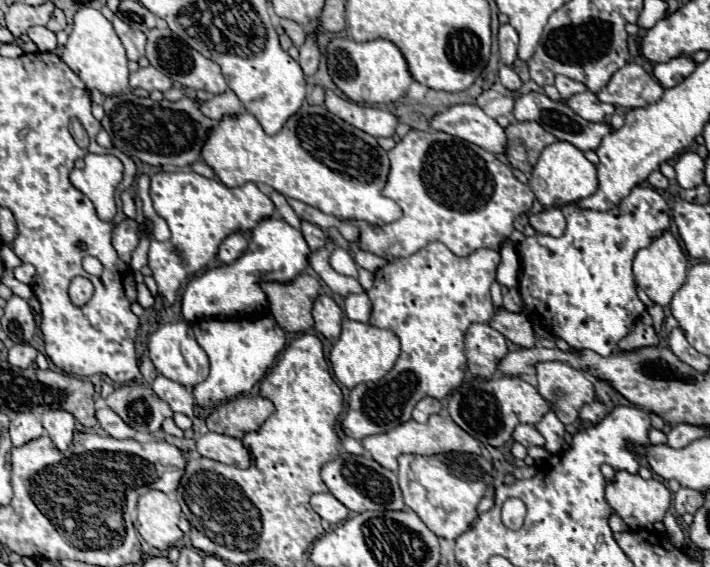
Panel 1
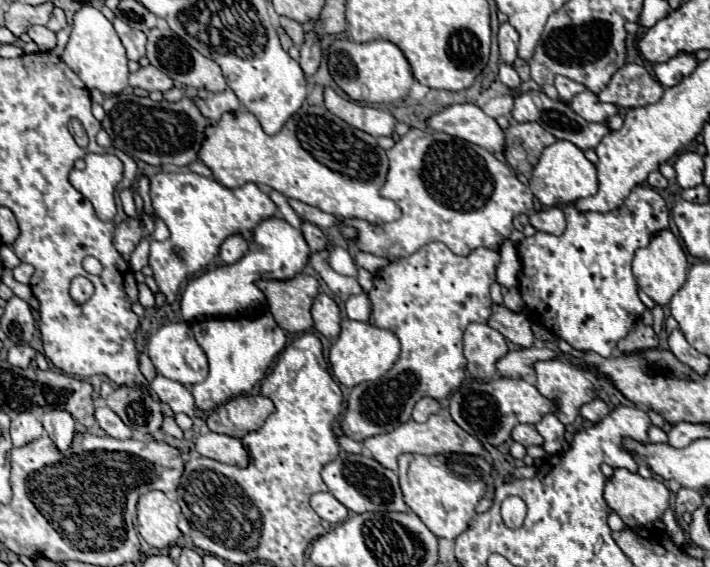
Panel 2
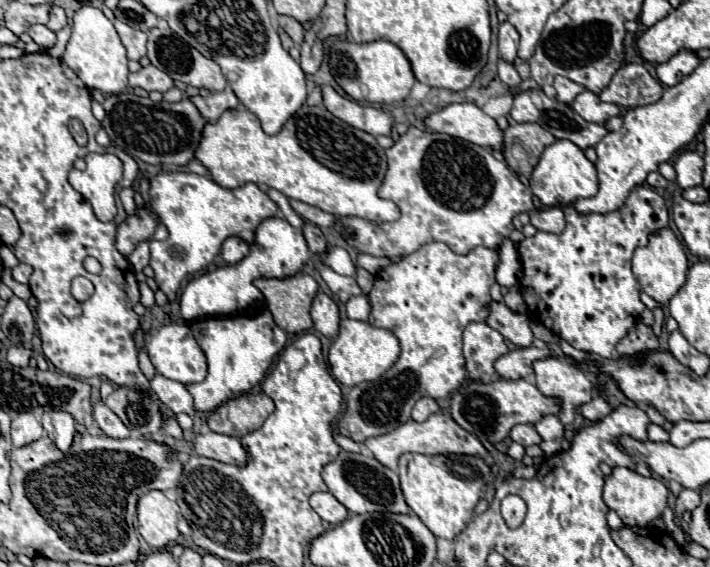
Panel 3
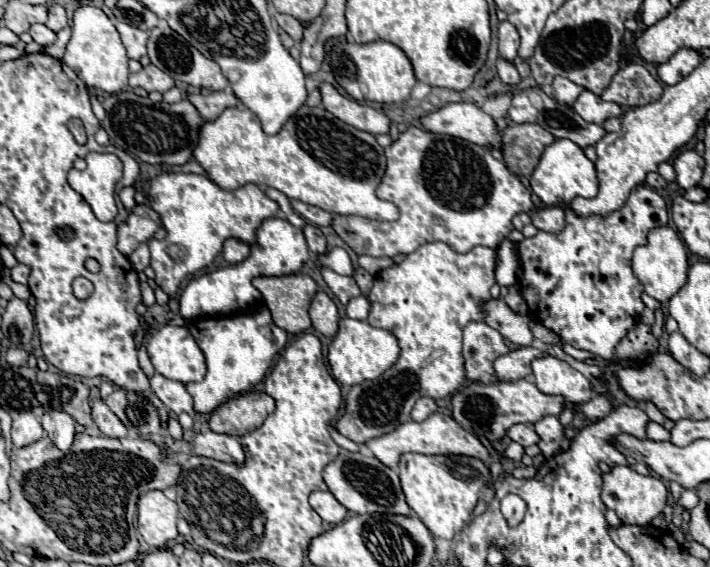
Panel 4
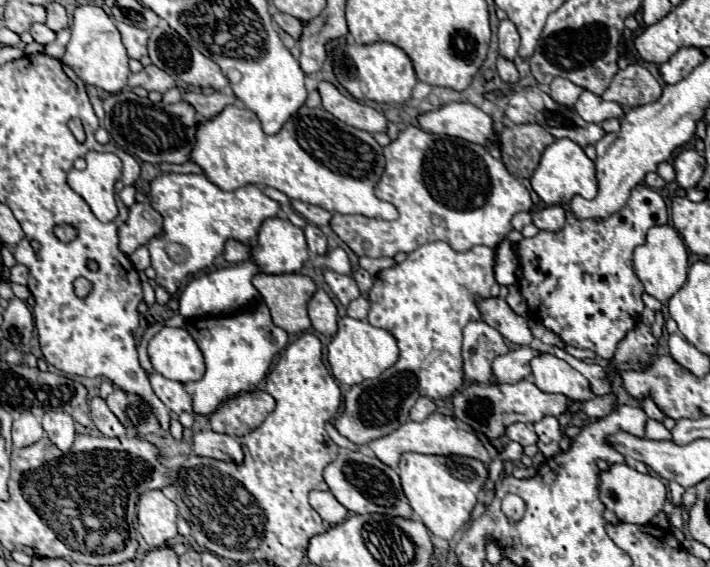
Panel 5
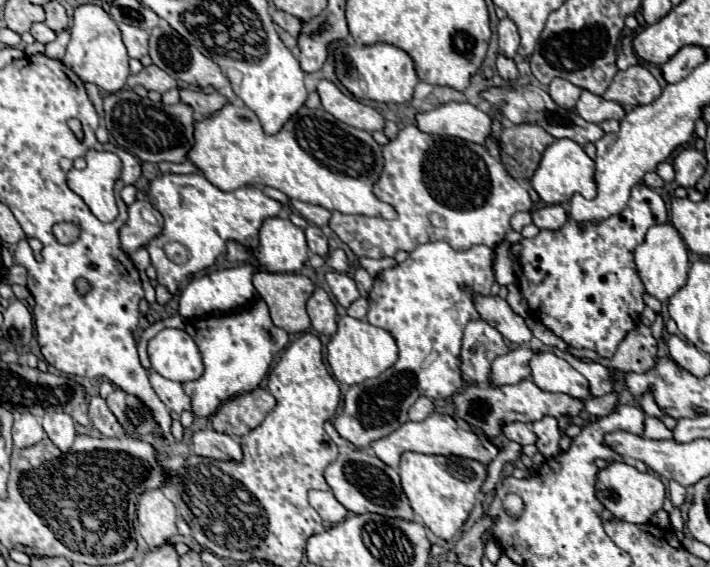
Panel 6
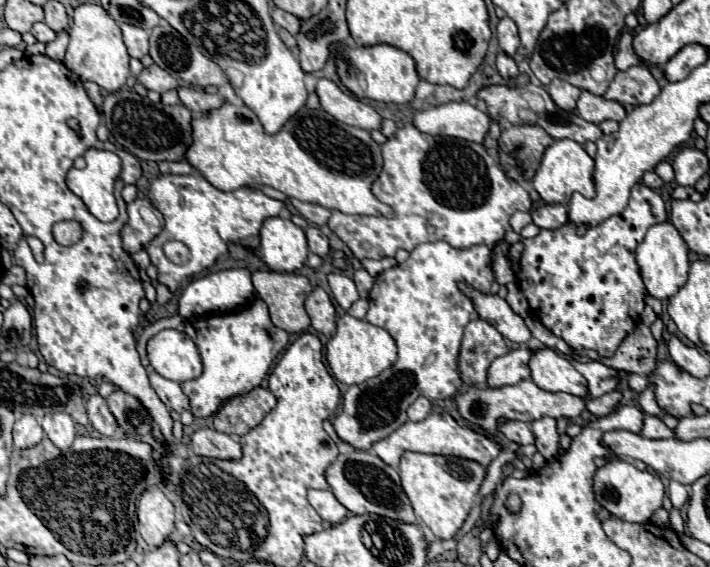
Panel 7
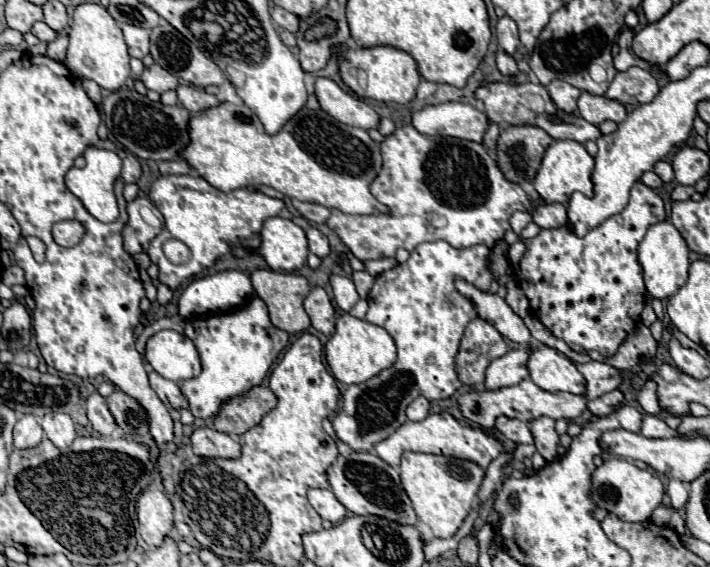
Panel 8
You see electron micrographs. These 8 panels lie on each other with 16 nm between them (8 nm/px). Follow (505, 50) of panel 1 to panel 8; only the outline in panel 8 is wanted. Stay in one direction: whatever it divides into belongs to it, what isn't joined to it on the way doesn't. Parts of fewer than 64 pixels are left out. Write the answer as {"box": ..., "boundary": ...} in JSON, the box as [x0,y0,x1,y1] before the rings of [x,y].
{"box":[496,16,518,54],"boundary":[[[502,16],[496,24],[496,36],[498,44],[508,52],[514,54],[518,48],[518,26],[510,16]]]}

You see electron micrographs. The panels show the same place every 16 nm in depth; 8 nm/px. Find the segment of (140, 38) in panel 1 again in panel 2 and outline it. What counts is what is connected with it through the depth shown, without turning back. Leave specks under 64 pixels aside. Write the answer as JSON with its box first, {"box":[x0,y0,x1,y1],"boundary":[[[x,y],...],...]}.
{"box":[114,18,146,60],"boundary":[[[114,18],[114,28],[128,52],[128,60],[140,60],[146,54],[146,34],[140,30],[130,28],[128,24]]]}

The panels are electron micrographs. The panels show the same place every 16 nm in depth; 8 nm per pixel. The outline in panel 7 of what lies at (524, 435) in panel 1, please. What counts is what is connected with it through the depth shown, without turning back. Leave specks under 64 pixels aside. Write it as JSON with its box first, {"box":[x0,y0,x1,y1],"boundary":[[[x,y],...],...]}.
{"box":[498,418,534,444],"boundary":[[[500,418],[500,420],[498,420],[498,430],[500,430],[508,440],[512,440],[512,442],[516,442],[516,444],[534,444],[532,430],[528,428],[526,422]]]}

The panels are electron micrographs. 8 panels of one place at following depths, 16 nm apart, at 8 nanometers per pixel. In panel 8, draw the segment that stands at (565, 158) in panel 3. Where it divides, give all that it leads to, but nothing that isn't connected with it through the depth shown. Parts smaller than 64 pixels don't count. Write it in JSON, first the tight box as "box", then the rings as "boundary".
{"box":[534,140,594,204],"boundary":[[[554,140],[542,160],[542,166],[534,178],[534,188],[542,196],[544,202],[560,202],[568,204],[572,192],[582,192],[586,196],[592,196],[592,182],[590,172],[594,168],[594,158],[588,154],[588,150],[574,140]]]}

